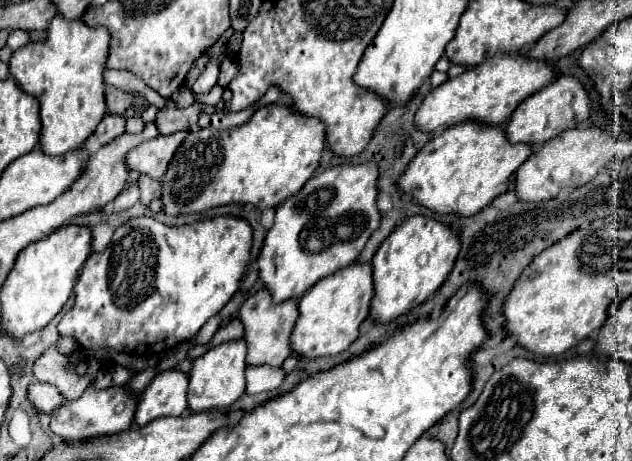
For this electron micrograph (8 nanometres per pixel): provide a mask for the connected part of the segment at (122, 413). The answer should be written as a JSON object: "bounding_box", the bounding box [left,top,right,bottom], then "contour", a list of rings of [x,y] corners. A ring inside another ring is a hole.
{"bounding_box":[50,378,136,442],"contour":[[[94,378],[86,392],[74,400],[74,402],[64,402],[56,412],[52,412],[50,420],[50,430],[64,438],[64,442],[80,442],[92,436],[110,436],[116,430],[128,430],[134,422],[134,412],[136,412],[136,396],[128,394],[126,388],[120,386],[110,386],[106,390],[98,390],[94,386]]]}

